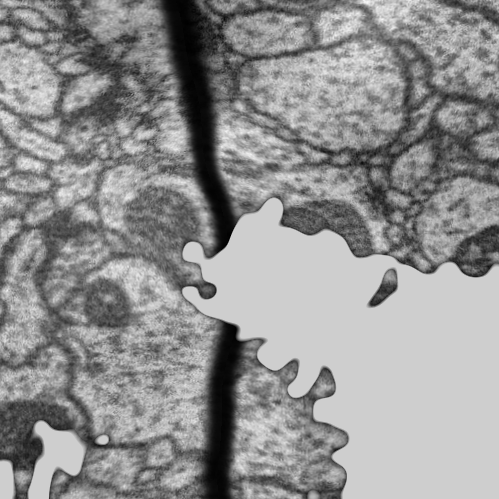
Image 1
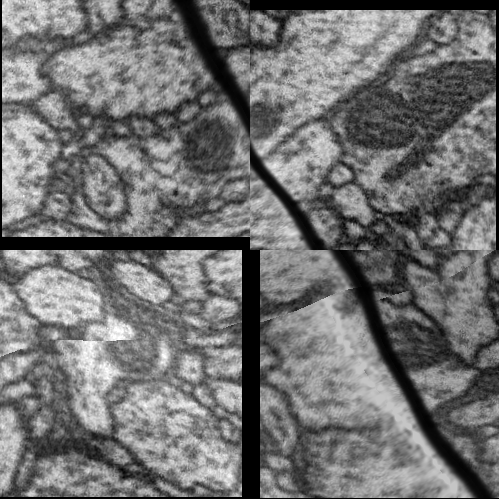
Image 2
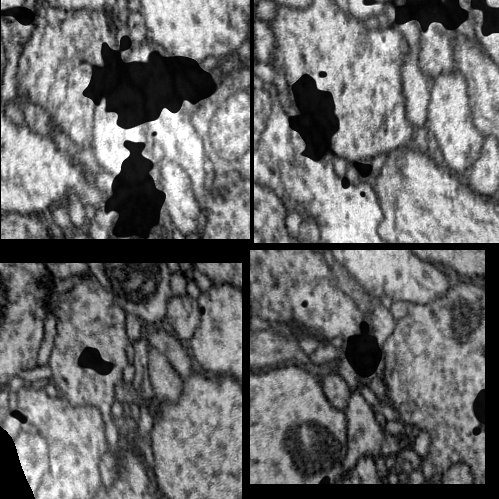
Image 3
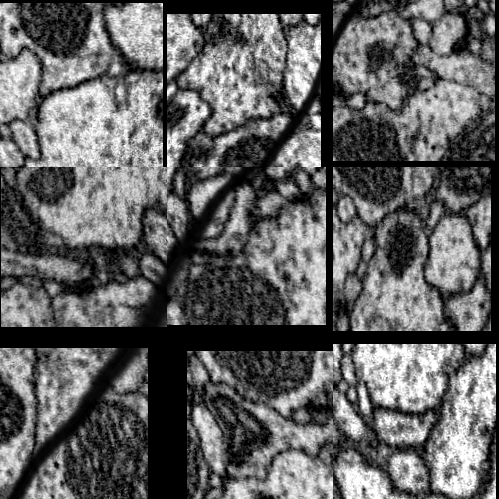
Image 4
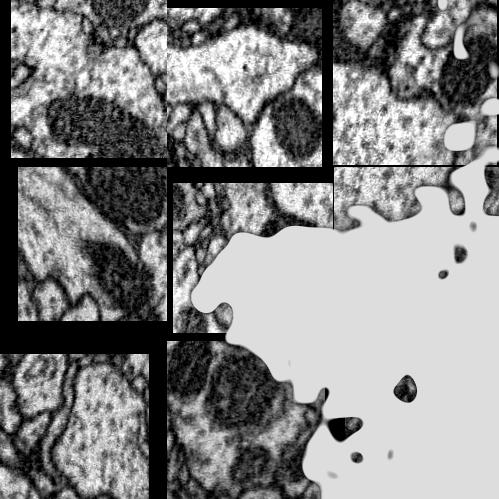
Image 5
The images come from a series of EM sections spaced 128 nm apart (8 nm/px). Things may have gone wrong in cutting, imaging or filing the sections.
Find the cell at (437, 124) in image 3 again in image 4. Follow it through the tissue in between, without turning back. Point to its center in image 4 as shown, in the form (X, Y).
(454, 261)

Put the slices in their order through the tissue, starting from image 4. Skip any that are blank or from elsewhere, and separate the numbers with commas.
4, 1, 5, 2, 3

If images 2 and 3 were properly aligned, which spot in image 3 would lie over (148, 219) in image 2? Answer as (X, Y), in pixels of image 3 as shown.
(244, 181)

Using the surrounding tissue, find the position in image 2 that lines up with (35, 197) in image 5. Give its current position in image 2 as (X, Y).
(363, 41)

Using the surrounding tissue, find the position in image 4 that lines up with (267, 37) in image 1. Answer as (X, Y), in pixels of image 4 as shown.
(443, 274)

